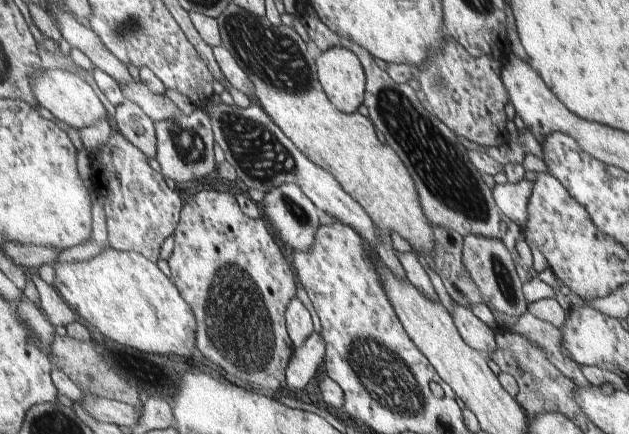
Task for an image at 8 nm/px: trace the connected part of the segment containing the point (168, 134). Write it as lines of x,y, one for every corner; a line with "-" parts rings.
203,108
194,109
189,115
177,115
169,121
155,121
157,129
156,161
172,182
201,181
217,169
215,162
215,133
213,119

